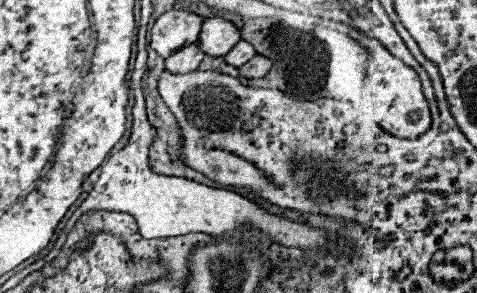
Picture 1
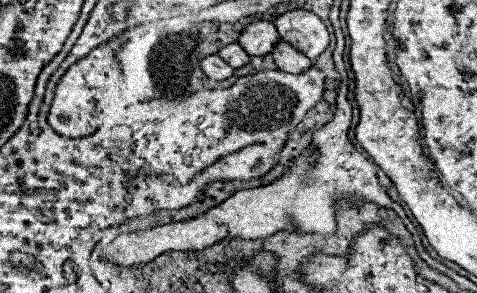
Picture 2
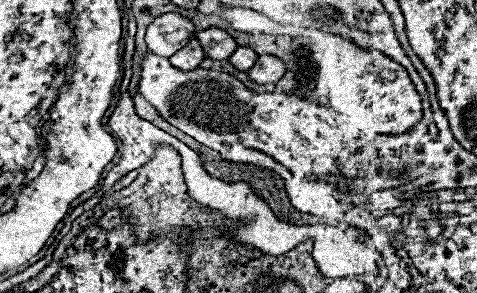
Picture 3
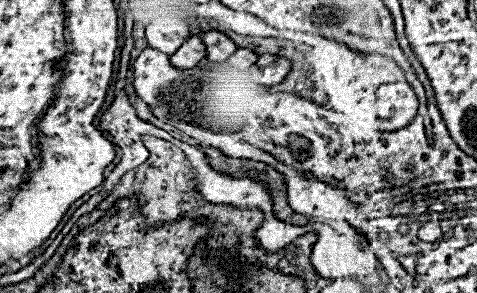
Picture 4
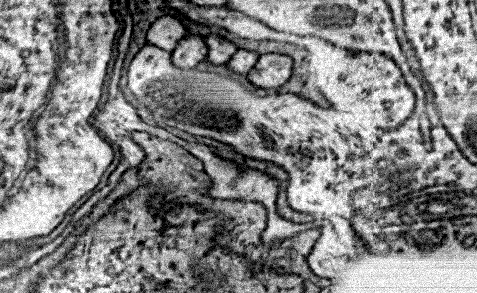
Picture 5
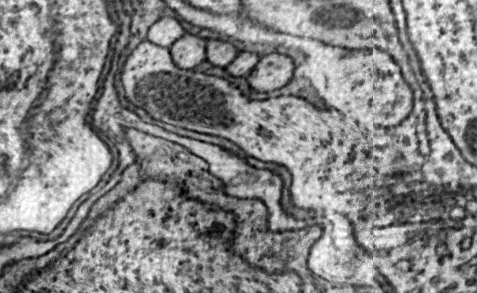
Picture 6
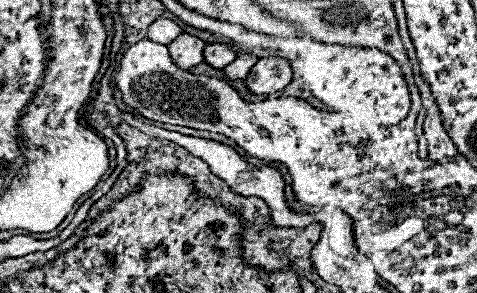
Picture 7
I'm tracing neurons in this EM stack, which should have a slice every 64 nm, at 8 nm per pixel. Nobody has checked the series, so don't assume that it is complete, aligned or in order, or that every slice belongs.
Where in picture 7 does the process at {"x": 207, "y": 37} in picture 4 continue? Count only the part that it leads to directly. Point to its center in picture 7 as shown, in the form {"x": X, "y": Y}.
{"x": 219, "y": 56}

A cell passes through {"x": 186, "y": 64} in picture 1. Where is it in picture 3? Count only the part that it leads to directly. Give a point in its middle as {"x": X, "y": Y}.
{"x": 188, "y": 59}

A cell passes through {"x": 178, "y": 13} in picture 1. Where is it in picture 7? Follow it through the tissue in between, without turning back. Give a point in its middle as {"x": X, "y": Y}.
{"x": 164, "y": 31}

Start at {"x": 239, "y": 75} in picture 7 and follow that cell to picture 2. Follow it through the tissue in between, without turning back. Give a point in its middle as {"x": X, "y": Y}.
{"x": 234, "y": 56}

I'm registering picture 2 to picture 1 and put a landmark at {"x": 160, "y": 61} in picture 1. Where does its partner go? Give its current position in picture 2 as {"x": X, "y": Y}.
{"x": 316, "y": 61}

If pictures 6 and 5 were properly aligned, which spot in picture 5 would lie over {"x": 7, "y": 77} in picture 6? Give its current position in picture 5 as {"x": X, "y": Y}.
{"x": 7, "y": 77}

